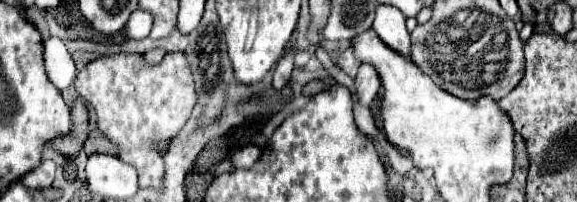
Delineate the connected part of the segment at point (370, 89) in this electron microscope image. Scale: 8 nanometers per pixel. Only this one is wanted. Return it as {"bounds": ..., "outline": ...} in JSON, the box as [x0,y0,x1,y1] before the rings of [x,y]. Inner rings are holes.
{"bounds":[356,64,382,104],"outline":[[[362,64],[358,70],[358,76],[356,76],[356,90],[358,90],[360,102],[370,104],[376,98],[380,86],[382,86],[382,82],[380,82],[376,68],[372,64]]]}

